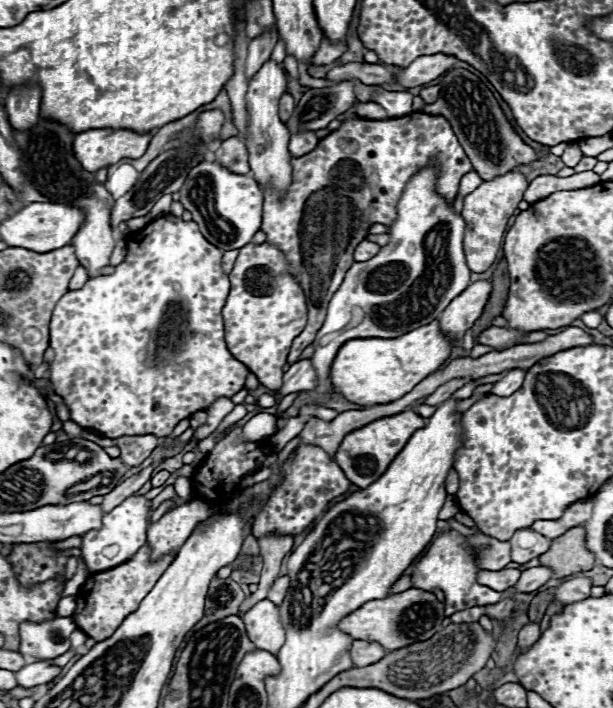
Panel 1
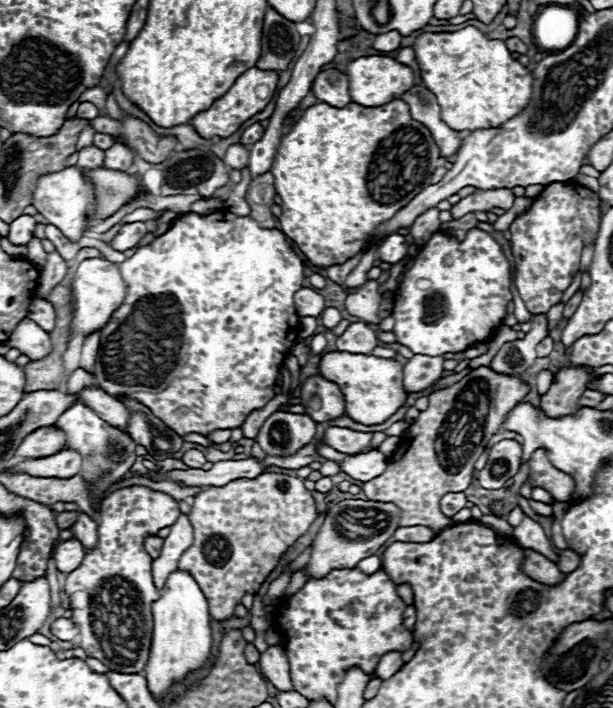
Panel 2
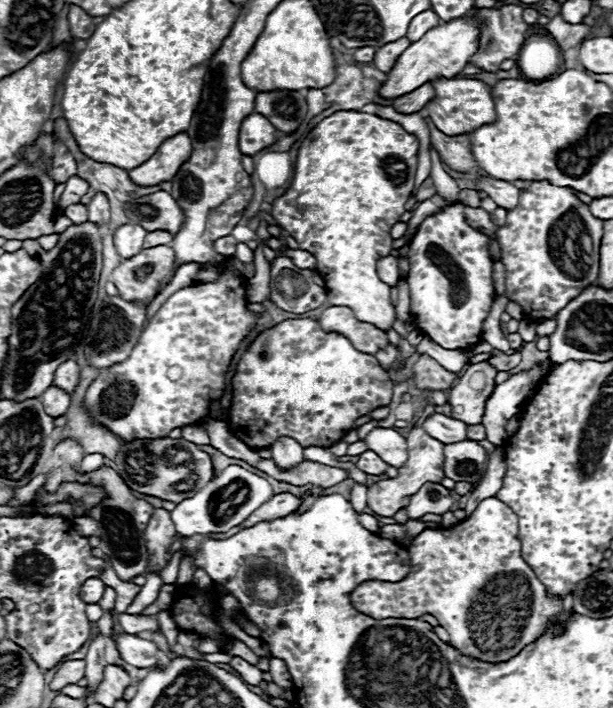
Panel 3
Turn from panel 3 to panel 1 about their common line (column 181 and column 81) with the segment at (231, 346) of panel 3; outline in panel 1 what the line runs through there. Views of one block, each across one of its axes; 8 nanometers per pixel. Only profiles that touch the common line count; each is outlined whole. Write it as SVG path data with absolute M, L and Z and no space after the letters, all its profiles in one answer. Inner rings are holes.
M166 214L154 222L150 222L140 232L132 234L128 238L128 254L122 264L116 266L114 274L90 278L84 288L76 292L68 292L60 298L60 302L54 308L52 322L50 322L50 348L54 350L54 362L50 366L50 382L58 396L62 396L70 420L76 422L80 428L90 428L100 432L106 438L120 438L120 436L140 436L140 434L154 434L158 438L164 438L172 434L174 426L190 418L194 412L208 410L218 398L232 398L236 392L244 388L244 380L250 374L250 370L238 362L226 348L224 342L224 324L222 324L222 306L226 302L226 296L230 292L228 276L222 270L222 250L218 250L214 244L206 242L206 238L200 234L196 222L184 222L182 218L176 218L172 214Z

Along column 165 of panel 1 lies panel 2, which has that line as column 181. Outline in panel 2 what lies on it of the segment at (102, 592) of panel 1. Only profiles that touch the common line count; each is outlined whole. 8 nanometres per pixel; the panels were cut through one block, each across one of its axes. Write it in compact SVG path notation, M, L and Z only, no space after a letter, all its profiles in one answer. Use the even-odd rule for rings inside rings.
M260 474L256 478L232 480L226 486L206 486L194 496L194 504L188 514L188 520L194 528L194 542L182 554L178 570L188 572L196 580L208 598L208 612L212 620L228 620L234 616L234 610L242 602L244 594L258 592L260 584L276 568L280 556L312 526L316 516L316 502L300 478L284 474Z

